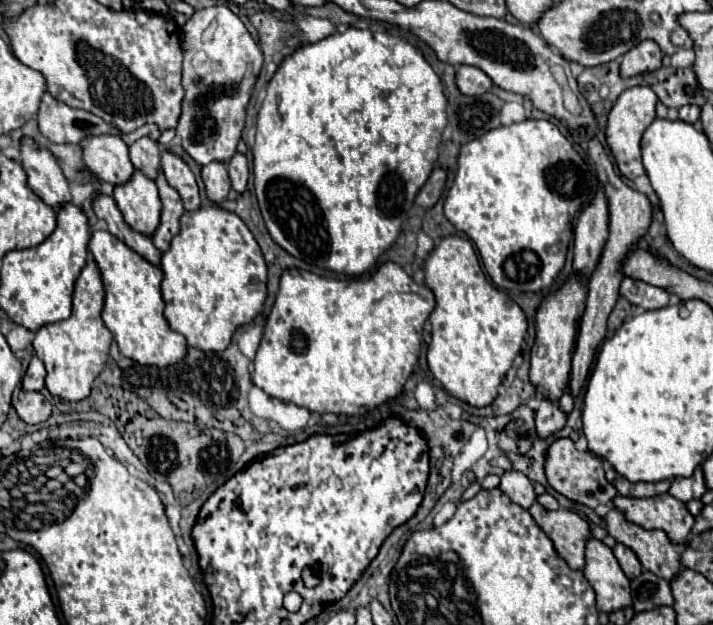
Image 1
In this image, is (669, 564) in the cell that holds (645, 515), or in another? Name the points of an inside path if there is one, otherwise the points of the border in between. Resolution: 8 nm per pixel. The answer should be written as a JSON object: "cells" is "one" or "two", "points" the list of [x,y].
{"cells":"two","points":[[614,506],[629,521],[636,523],[639,527],[643,527],[646,530],[658,529],[664,531],[671,540],[671,543],[686,544]]}

